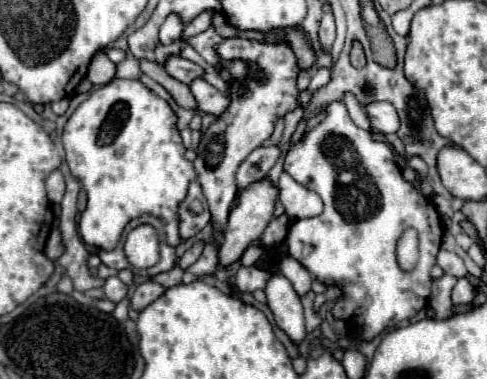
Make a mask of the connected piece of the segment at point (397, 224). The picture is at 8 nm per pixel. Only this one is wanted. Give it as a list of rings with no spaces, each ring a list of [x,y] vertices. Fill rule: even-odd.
[[[340,101],[330,103],[322,115],[322,121],[306,131],[306,137],[298,145],[288,149],[284,161],[284,171],[288,171],[300,185],[316,191],[324,201],[324,211],[318,217],[298,219],[292,223],[288,231],[288,253],[318,281],[326,283],[326,286],[338,285],[344,291],[344,297],[332,307],[334,317],[340,317],[356,327],[360,337],[372,339],[384,329],[414,317],[420,309],[426,307],[432,283],[430,269],[436,263],[444,229],[434,203],[420,195],[420,191],[416,191],[408,181],[404,181],[388,143],[372,141],[368,131],[356,127],[348,115],[346,105]],[[358,171],[364,171],[364,177],[358,177]],[[404,229],[416,229],[420,243],[420,257],[412,271],[400,269],[396,259],[396,245]]]

